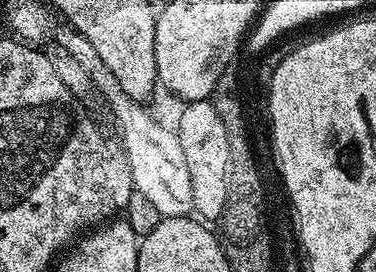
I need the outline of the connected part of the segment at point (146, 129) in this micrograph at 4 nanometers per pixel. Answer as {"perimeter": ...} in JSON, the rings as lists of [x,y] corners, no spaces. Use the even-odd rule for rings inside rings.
{"perimeter":[[[104,70],[103,78],[106,81],[96,81],[95,88],[98,95],[105,98],[112,116],[119,123],[118,133],[131,166],[134,191],[147,198],[162,219],[189,216],[194,206],[191,176],[176,131],[161,124],[140,101],[124,93],[111,70]]]}

